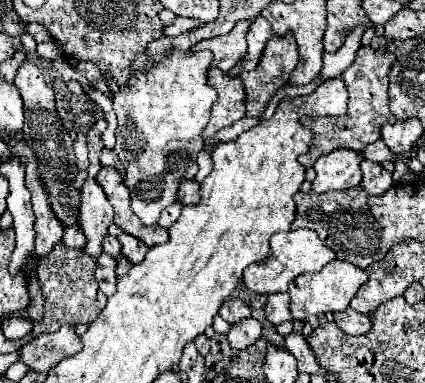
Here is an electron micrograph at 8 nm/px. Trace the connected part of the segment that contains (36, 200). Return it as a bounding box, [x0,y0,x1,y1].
[17,136,63,258]

